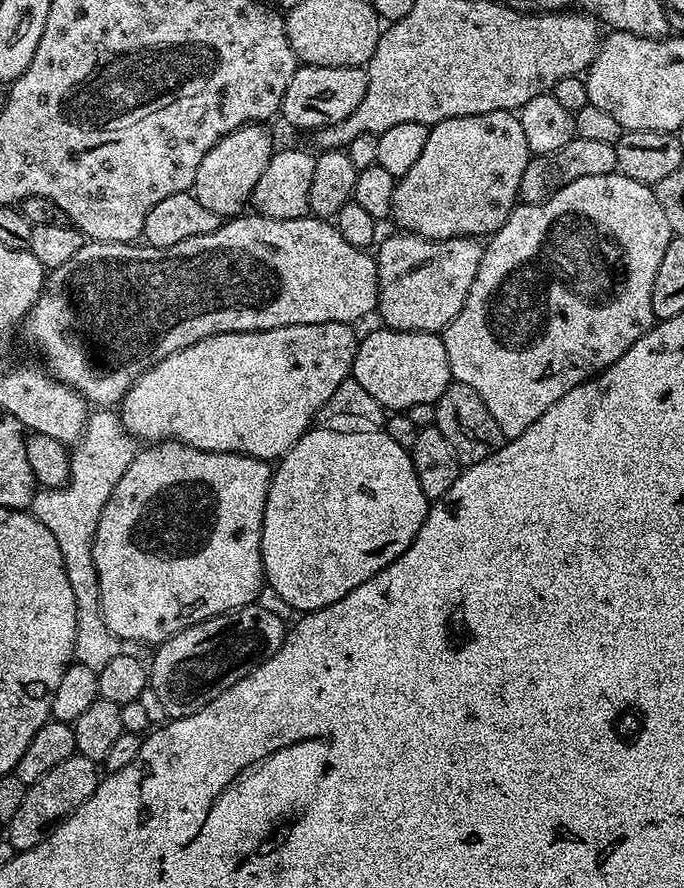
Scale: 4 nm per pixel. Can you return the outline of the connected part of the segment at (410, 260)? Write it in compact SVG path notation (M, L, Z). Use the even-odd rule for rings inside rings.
M397 231L397 236L388 236L379 241L380 249L375 249L376 273L378 274L378 298L376 307L381 316L383 327L399 332L443 333L450 321L462 310L470 286L474 286L474 274L484 257L484 244L475 236L459 236L445 240L427 240L413 232Z

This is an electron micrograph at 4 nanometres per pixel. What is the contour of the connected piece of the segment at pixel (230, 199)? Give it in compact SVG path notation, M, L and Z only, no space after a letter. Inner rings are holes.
M263 123L243 124L238 130L226 134L202 158L194 195L206 210L214 210L214 214L222 218L235 218L245 211L254 186L258 186L258 178L262 178L262 170L266 170L274 151L272 136L264 128L267 127Z

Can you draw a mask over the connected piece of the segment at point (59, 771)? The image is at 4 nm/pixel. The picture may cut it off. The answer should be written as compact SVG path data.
M79 754L66 758L66 762L58 762L54 770L46 770L46 774L38 778L38 782L28 785L26 798L22 798L22 806L18 806L14 818L10 818L6 826L6 838L10 846L14 846L17 852L25 852L38 846L38 842L42 842L57 824L74 814L78 806L82 806L82 802L92 797L101 779L102 772L97 761Z

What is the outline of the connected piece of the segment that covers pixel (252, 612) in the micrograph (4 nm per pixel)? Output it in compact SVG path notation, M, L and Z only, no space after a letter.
M259 603L247 604L245 608L236 608L222 616L211 616L209 620L198 622L178 634L174 634L155 649L150 659L150 692L156 695L158 703L164 707L168 718L195 716L218 694L230 690L234 682L238 682L247 672L260 665L260 661L269 660L280 649L286 635L286 623L276 612L268 608L259 608Z

